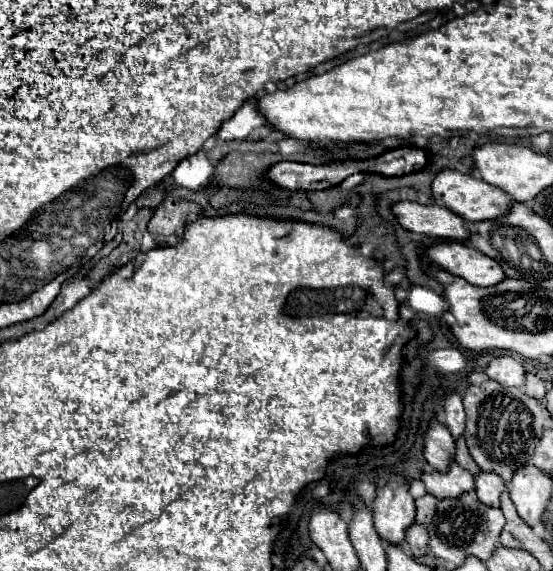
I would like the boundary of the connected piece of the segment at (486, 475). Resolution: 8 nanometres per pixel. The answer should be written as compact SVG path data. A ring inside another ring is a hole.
M481 470L475 476L475 490L477 490L477 496L483 504L499 508L499 494L505 490L505 482L495 472Z

